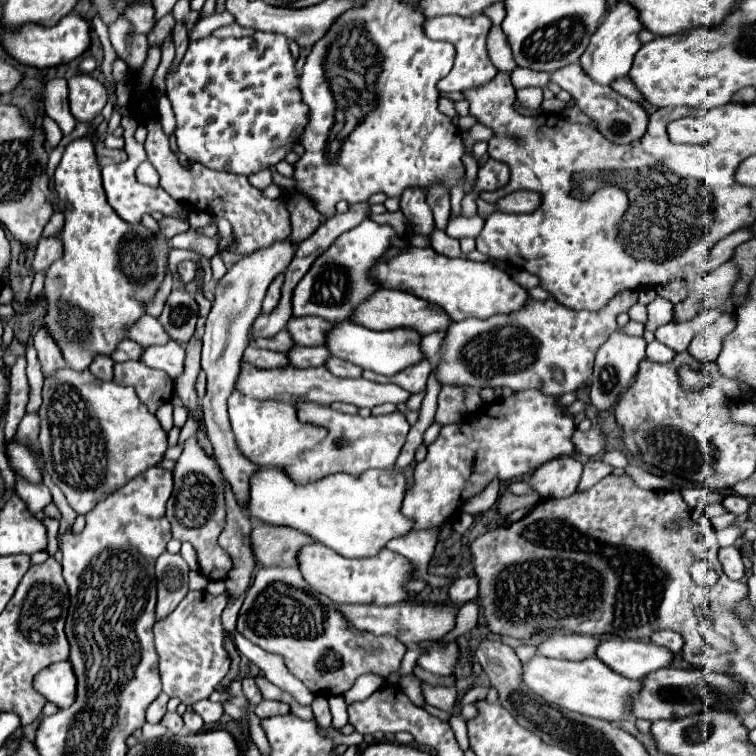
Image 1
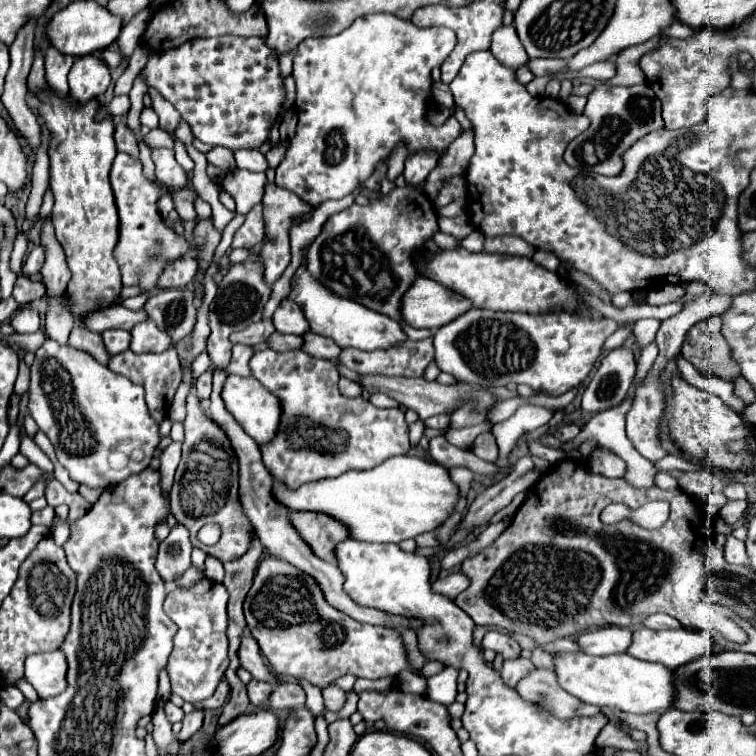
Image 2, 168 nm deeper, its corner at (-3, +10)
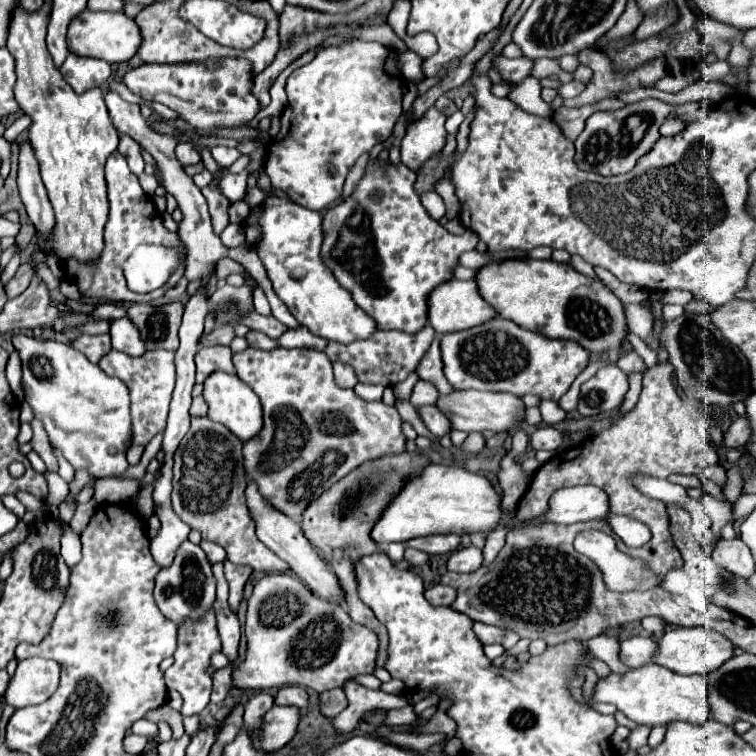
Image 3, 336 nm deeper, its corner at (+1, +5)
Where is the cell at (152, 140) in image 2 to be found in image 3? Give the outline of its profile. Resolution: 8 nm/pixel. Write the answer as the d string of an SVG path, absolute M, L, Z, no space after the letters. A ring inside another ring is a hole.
M178 143L176 145L176 157L182 165L194 165L200 161L200 153L190 143Z

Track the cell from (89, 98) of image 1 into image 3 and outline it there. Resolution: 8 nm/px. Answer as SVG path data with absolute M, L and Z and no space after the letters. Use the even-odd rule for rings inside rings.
M68 53L68 59L64 61L64 67L60 67L60 73L76 93L84 93L92 87L100 87L102 83L106 83L112 71L110 63L106 61Z

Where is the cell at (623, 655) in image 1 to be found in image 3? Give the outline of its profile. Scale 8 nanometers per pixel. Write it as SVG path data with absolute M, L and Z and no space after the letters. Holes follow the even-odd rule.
M674 627L672 631L666 631L658 641L656 641L656 653L652 661L656 665L662 665L674 673L680 675L708 675L716 667L720 667L726 659L734 655L734 645L724 639L720 633L706 629L706 627L694 627L694 629L684 629L684 627Z

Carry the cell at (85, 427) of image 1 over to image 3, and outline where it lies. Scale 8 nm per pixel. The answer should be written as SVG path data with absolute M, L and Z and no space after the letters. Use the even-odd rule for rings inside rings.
M14 335L12 345L22 359L24 399L32 407L34 419L42 421L52 447L56 447L76 471L88 471L92 479L122 477L130 467L126 461L126 451L132 445L128 387L118 377L110 377L98 365L90 363L86 355L76 351L70 343L50 341L50 339L44 341L28 335Z

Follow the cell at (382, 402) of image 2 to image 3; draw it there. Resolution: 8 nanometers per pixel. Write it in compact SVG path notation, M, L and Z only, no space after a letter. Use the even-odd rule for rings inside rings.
M358 383L358 385L354 387L354 391L356 391L356 395L358 395L360 399L364 399L364 401L380 401L380 399L382 399L382 391L384 391L384 387Z

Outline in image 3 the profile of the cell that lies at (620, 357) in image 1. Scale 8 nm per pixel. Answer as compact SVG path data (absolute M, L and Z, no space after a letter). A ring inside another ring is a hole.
M604 365L590 381L582 385L578 413L598 417L618 409L628 391L628 375L616 365Z

